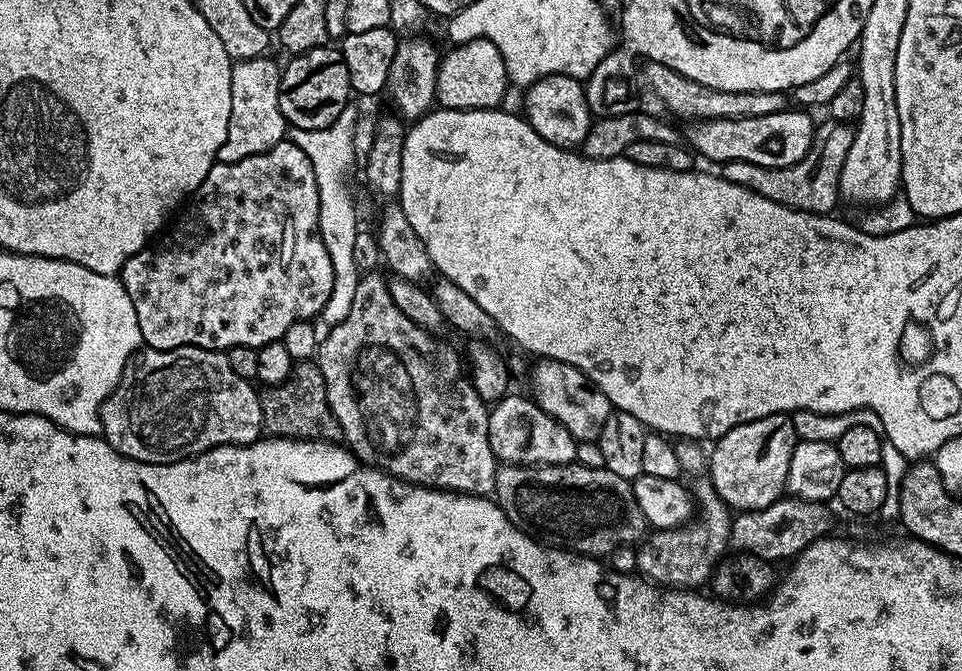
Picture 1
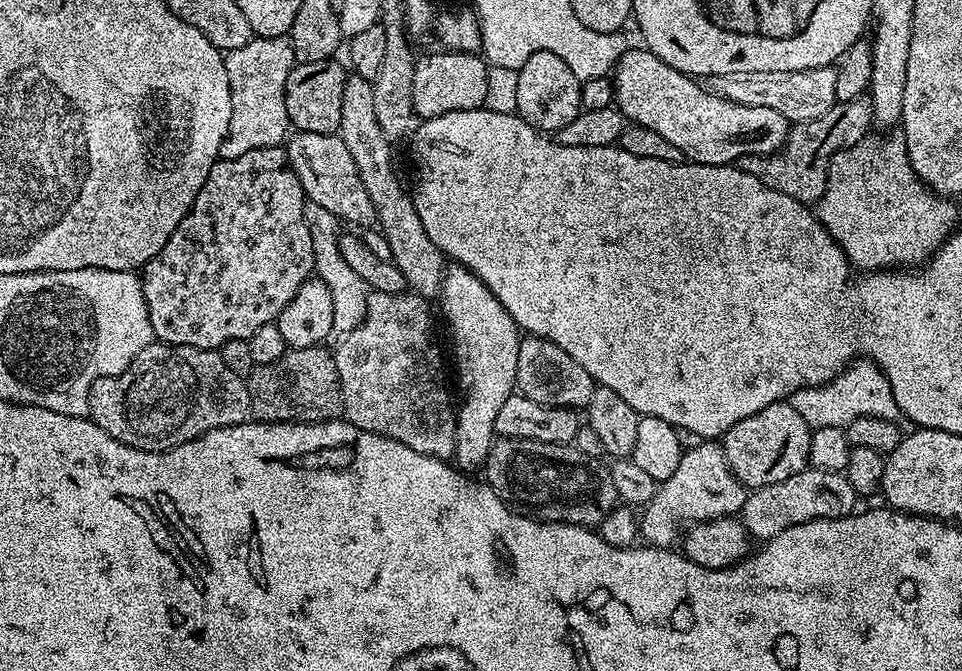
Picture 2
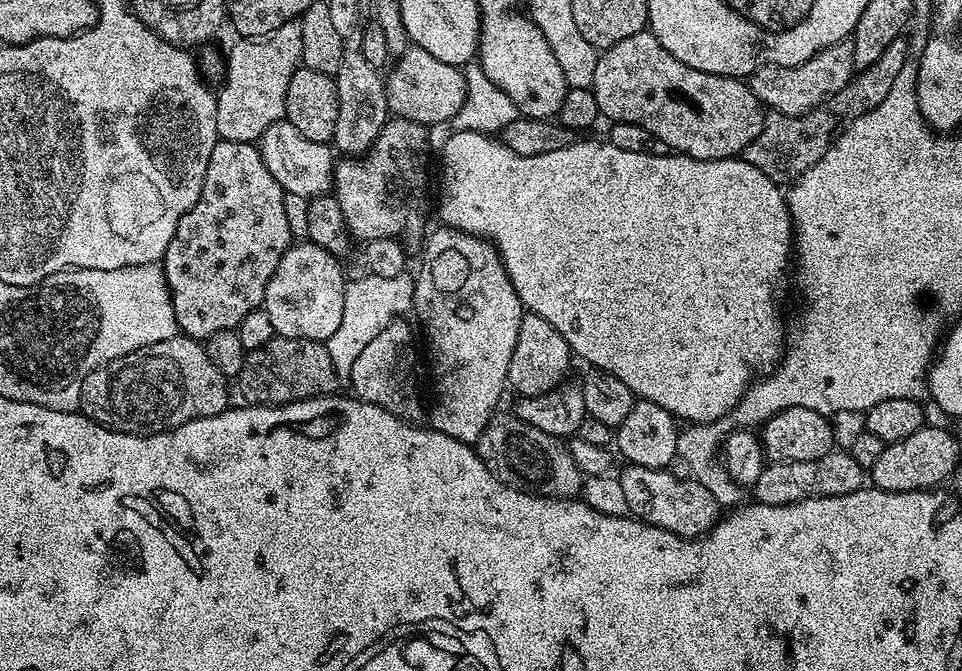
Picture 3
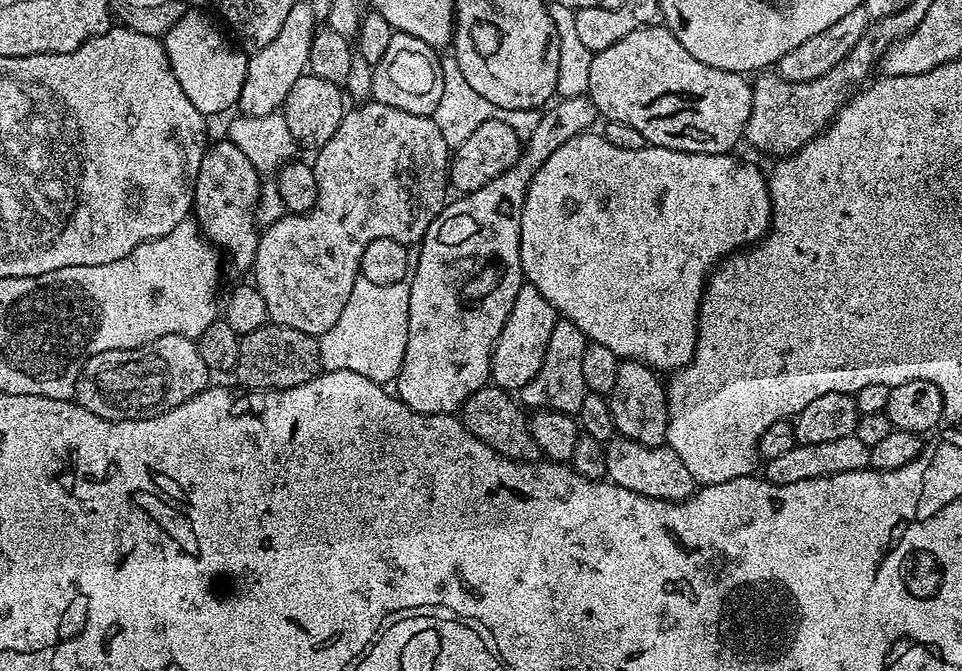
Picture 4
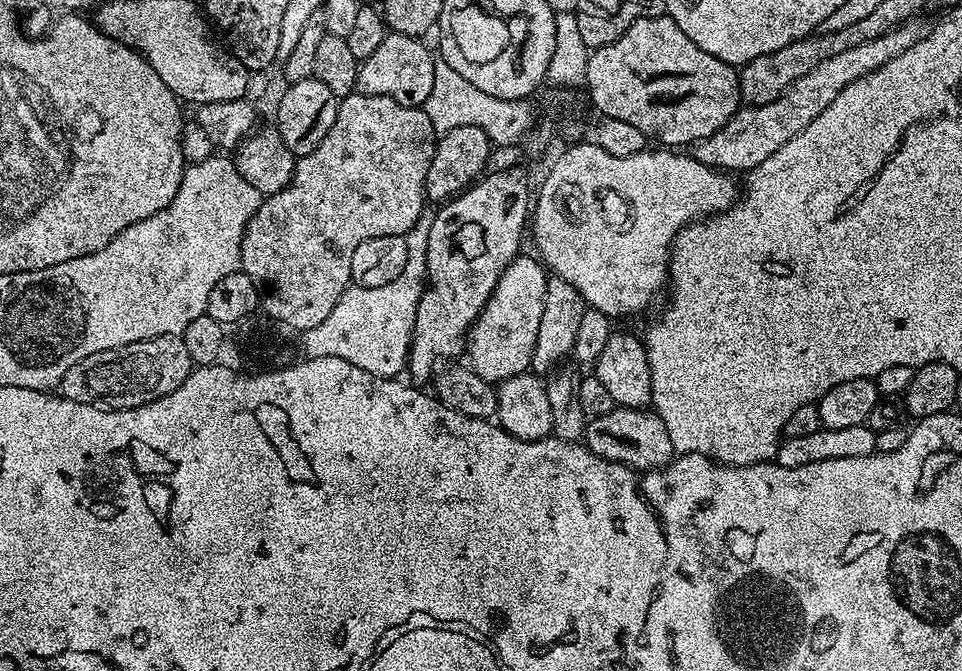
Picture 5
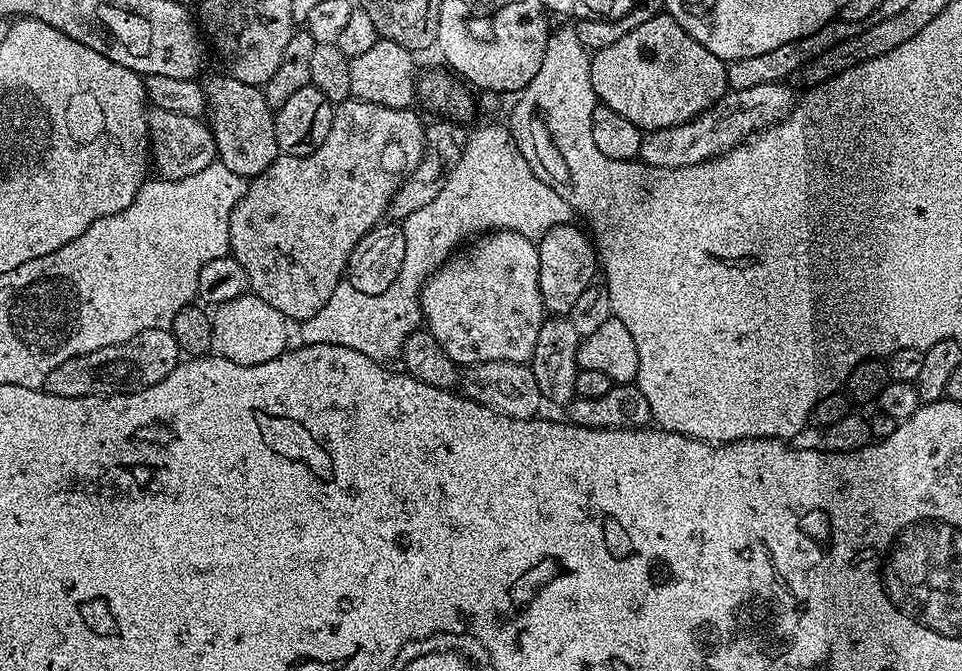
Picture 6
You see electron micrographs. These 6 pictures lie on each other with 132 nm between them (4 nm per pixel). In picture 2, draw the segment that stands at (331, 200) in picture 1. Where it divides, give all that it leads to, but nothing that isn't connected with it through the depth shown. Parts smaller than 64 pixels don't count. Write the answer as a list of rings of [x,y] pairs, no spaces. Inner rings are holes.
[[[308,202],[304,205],[304,221],[306,226],[310,226],[310,242],[314,246],[314,262],[316,263],[314,272],[330,290],[330,298],[334,298],[334,326],[332,336],[339,338],[350,334],[364,321],[366,314],[366,302],[370,291],[368,284],[350,270],[346,264],[346,258],[342,258],[340,253],[340,238],[342,235],[341,221],[330,210],[325,210],[322,206]]]

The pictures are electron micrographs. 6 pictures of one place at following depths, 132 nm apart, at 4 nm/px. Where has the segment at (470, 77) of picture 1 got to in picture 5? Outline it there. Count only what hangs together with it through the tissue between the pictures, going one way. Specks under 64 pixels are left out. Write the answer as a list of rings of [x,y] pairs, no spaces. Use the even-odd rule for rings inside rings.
[[[389,31],[388,37],[370,54],[370,58],[360,61],[356,91],[367,96],[394,98],[402,106],[419,108],[427,102],[434,87],[434,64],[436,56],[424,45],[423,39]]]

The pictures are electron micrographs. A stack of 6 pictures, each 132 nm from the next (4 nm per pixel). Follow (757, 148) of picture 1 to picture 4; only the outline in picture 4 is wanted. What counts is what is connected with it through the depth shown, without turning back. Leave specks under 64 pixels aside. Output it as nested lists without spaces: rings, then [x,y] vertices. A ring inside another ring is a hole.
[[[637,26],[630,34],[626,34],[626,38],[618,38],[618,42],[614,42],[614,46],[606,46],[606,50],[593,55],[592,61],[590,62],[590,86],[586,95],[596,108],[597,113],[605,121],[626,122],[626,126],[634,126],[634,130],[638,130],[638,134],[642,134],[642,138],[651,147],[669,148],[670,150],[678,150],[679,152],[697,152],[698,154],[718,154],[719,156],[723,156],[731,153],[733,151],[732,147],[736,143],[741,143],[744,127],[750,118],[752,85],[739,72],[718,70],[718,66],[706,66],[706,62],[698,62],[698,58],[694,58],[694,54],[690,54],[690,50],[686,50],[686,46],[682,46],[682,42],[678,42],[678,38],[674,38],[674,34],[668,27]]]

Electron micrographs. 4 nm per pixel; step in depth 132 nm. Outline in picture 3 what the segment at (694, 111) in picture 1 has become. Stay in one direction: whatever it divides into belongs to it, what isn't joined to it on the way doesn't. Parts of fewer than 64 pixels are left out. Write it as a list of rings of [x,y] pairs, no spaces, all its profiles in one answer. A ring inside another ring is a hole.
[[[847,39],[834,46],[826,46],[826,50],[814,54],[814,58],[798,66],[779,68],[776,64],[763,64],[761,68],[752,71],[746,83],[765,109],[780,112],[783,116],[804,116],[834,94],[838,94],[842,86],[851,82],[856,71],[854,46],[851,39]]]

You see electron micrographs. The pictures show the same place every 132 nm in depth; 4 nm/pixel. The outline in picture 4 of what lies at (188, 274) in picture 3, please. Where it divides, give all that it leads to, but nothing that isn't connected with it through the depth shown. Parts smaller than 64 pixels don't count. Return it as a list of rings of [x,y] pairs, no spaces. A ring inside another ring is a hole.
[[[220,138],[217,144],[209,143],[204,150],[202,166],[198,170],[198,178],[194,181],[194,219],[200,225],[200,231],[238,271],[247,273],[254,262],[254,254],[258,250],[261,229],[256,228],[256,212],[252,207],[260,200],[261,173],[238,150],[238,146],[231,144],[226,138]]]

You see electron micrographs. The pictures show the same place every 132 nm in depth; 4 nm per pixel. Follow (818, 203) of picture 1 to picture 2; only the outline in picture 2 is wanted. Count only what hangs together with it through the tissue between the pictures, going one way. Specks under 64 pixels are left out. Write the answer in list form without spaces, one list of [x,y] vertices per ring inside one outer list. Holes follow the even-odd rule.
[[[867,95],[842,100],[826,110],[822,118],[808,120],[804,124],[792,124],[784,147],[779,152],[769,156],[744,156],[738,161],[738,166],[746,174],[754,174],[754,178],[770,186],[770,190],[778,190],[778,194],[786,194],[789,198],[812,206],[826,190],[832,157],[865,140],[871,128],[874,128],[872,101]]]

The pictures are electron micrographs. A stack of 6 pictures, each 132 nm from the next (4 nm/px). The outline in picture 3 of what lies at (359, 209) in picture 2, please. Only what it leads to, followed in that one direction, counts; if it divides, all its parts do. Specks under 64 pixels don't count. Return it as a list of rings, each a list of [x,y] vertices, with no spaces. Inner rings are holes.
[[[287,118],[274,122],[274,126],[270,126],[263,132],[258,141],[258,147],[262,154],[262,162],[266,162],[266,170],[270,170],[270,174],[274,174],[274,178],[284,188],[285,192],[290,194],[302,194],[306,197],[323,196],[333,191],[332,173],[334,171],[334,152],[328,144],[319,144],[318,142],[310,142],[310,138],[298,134],[298,130]]]

